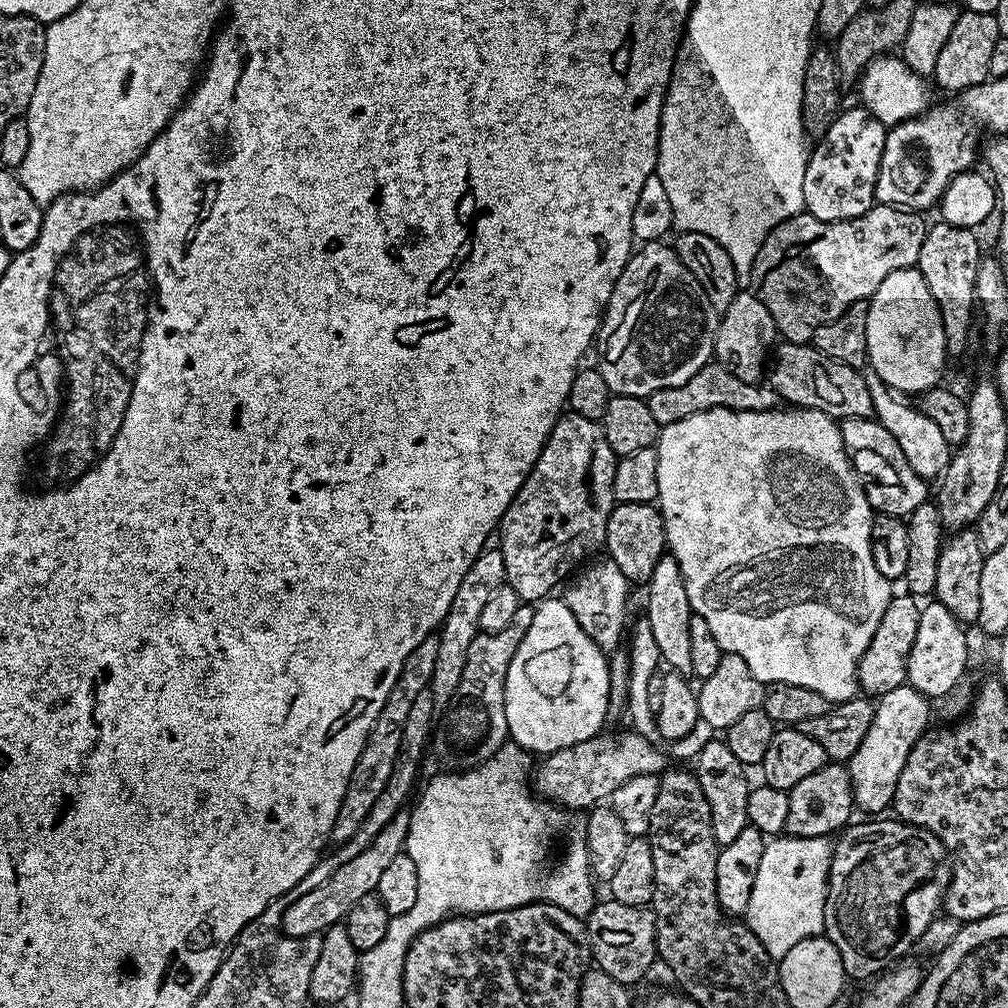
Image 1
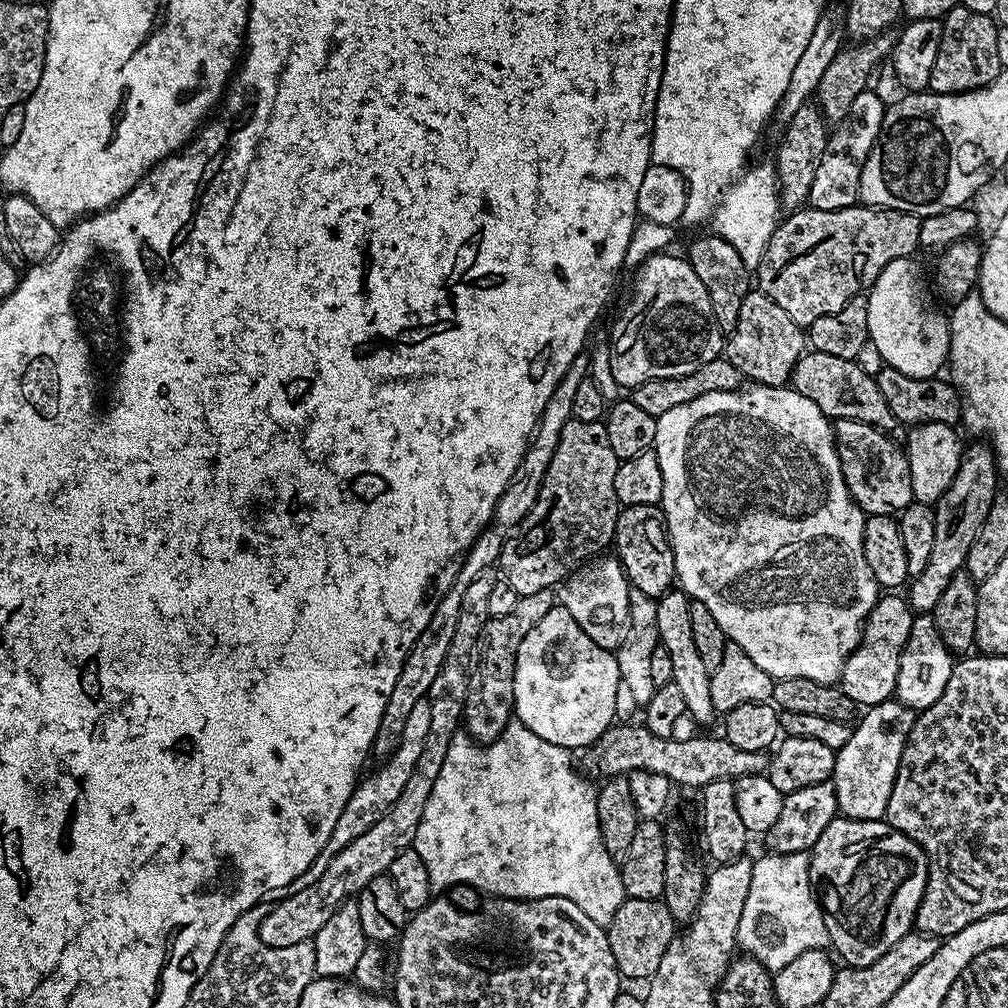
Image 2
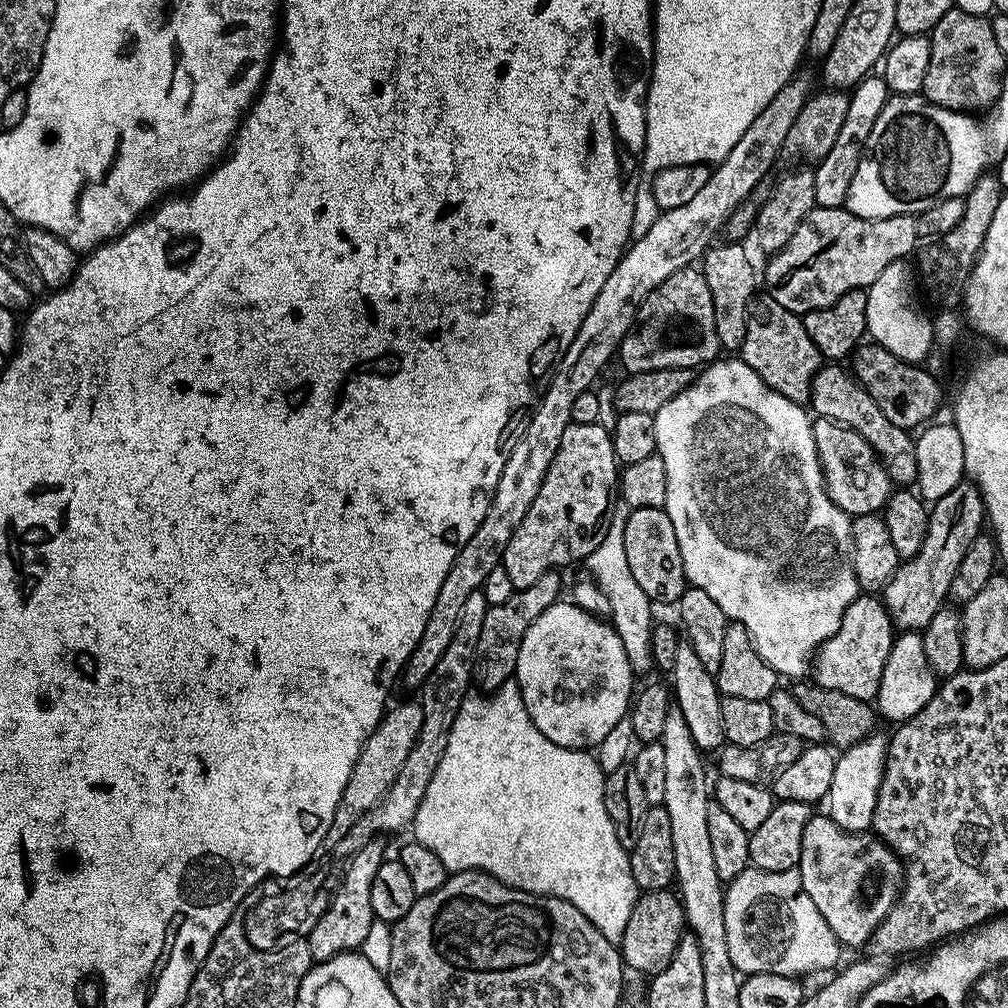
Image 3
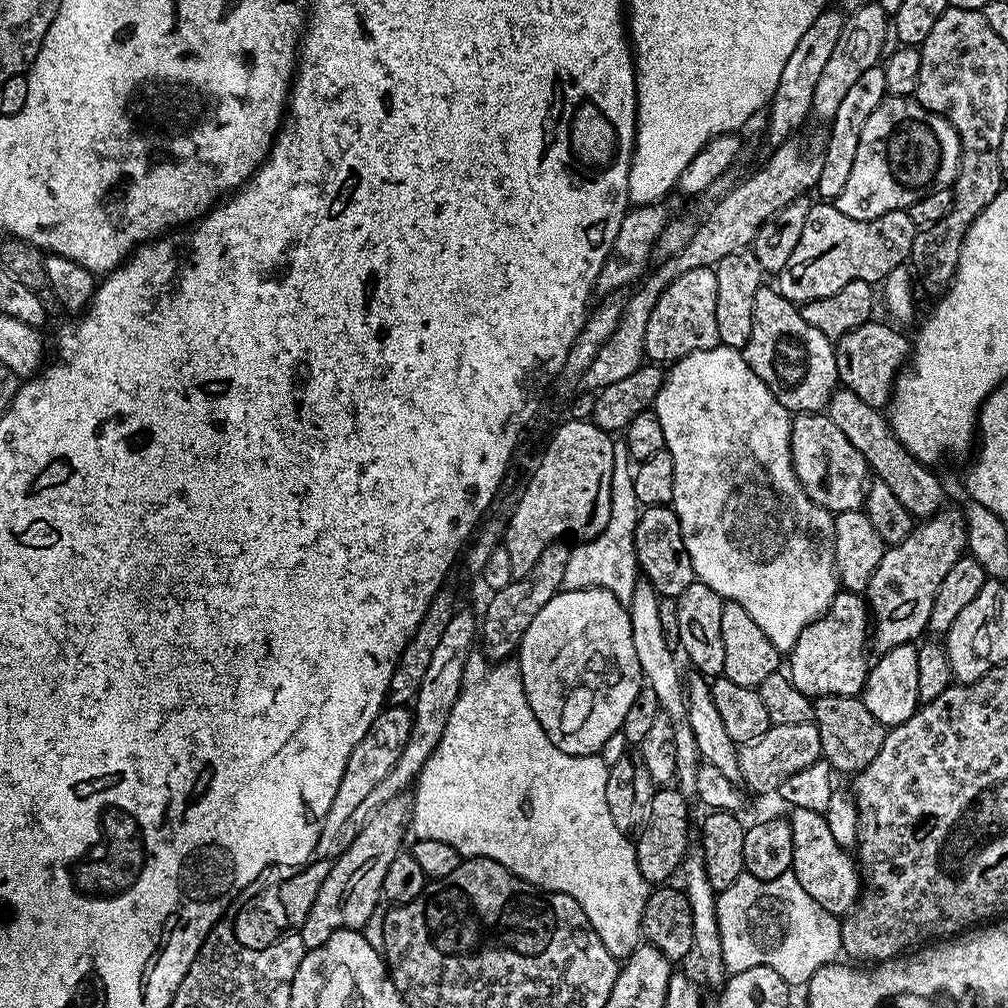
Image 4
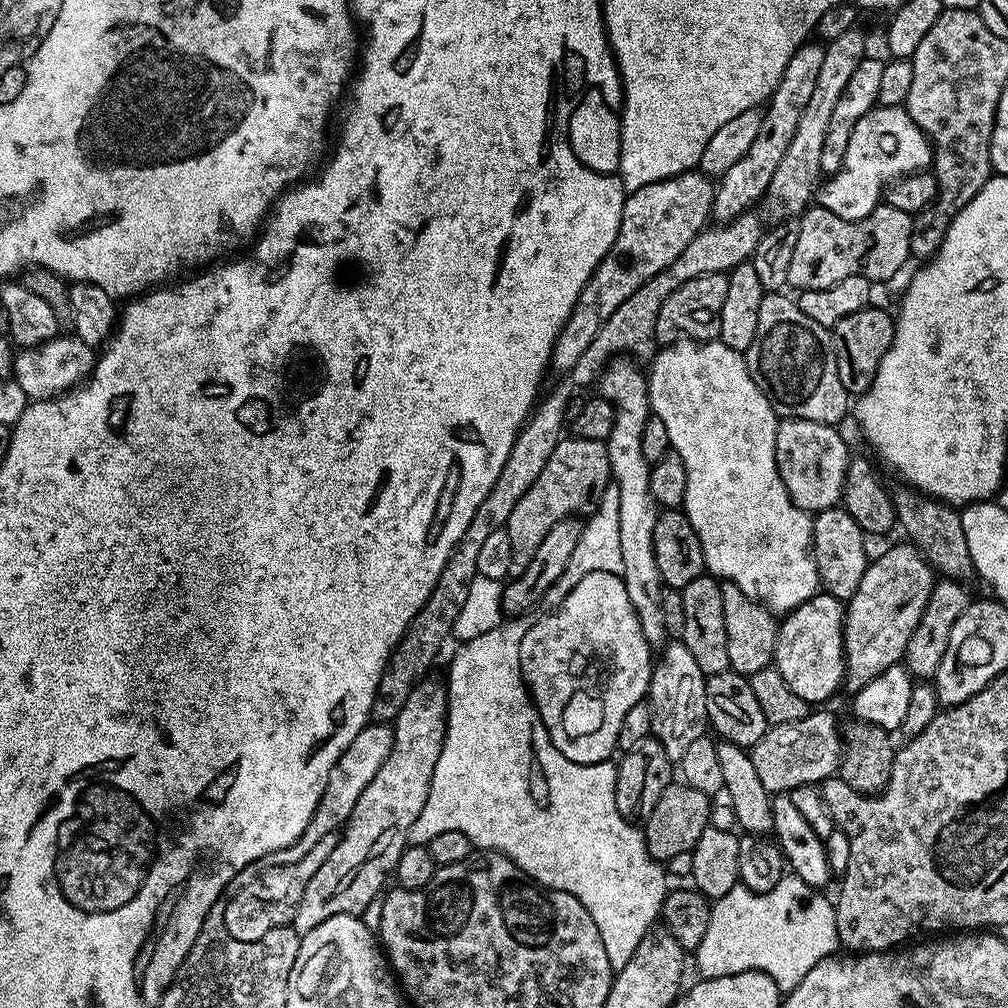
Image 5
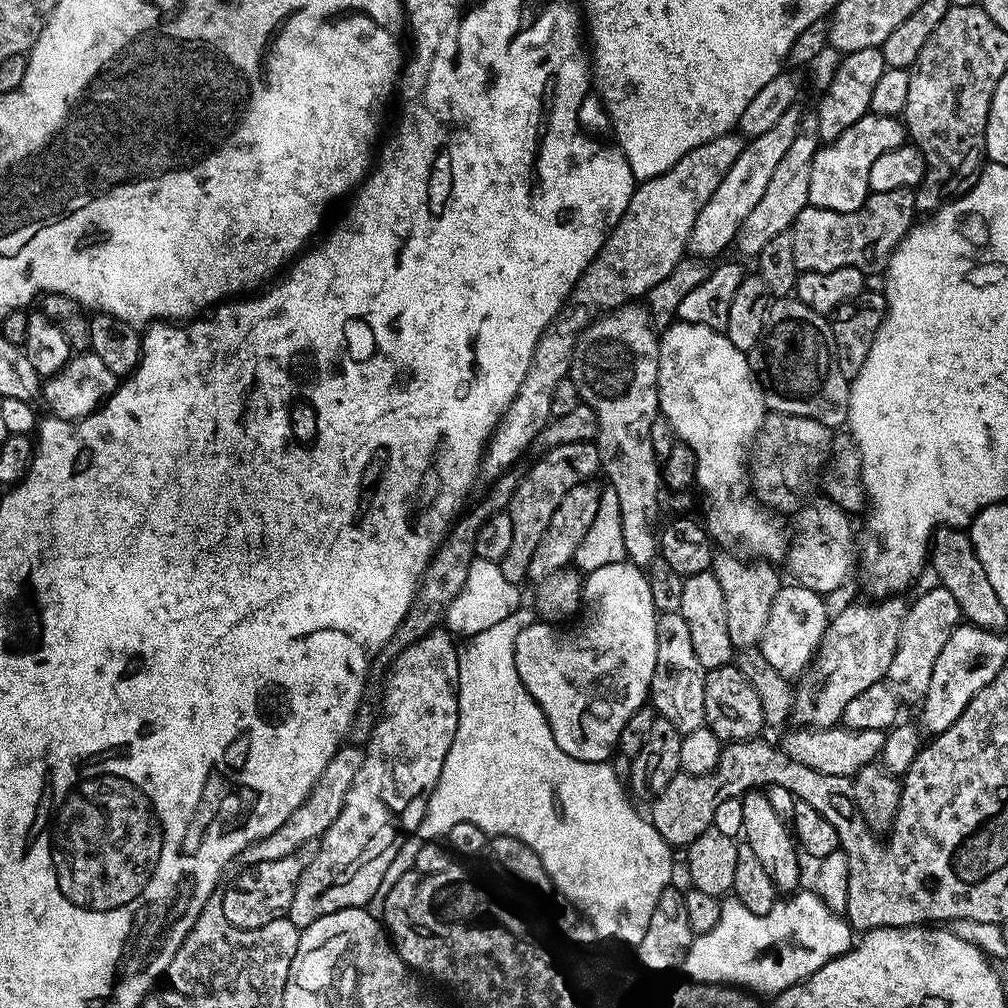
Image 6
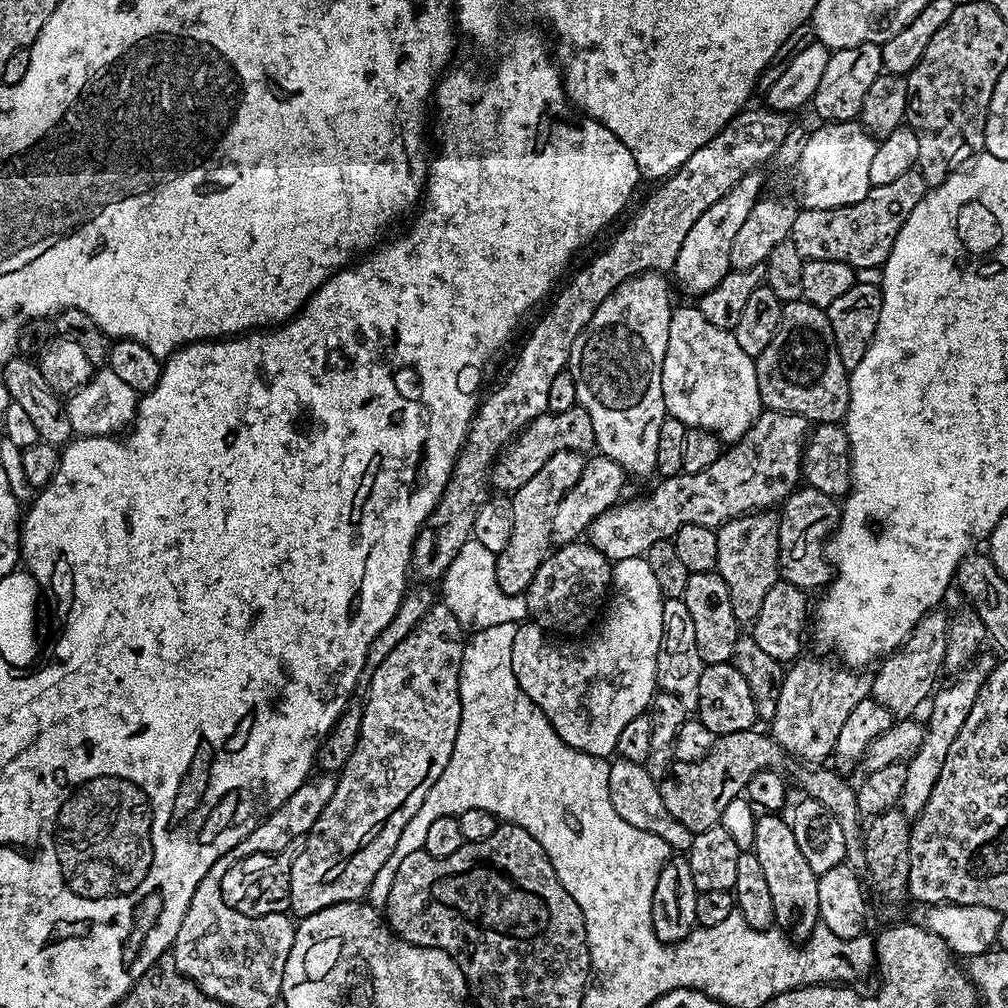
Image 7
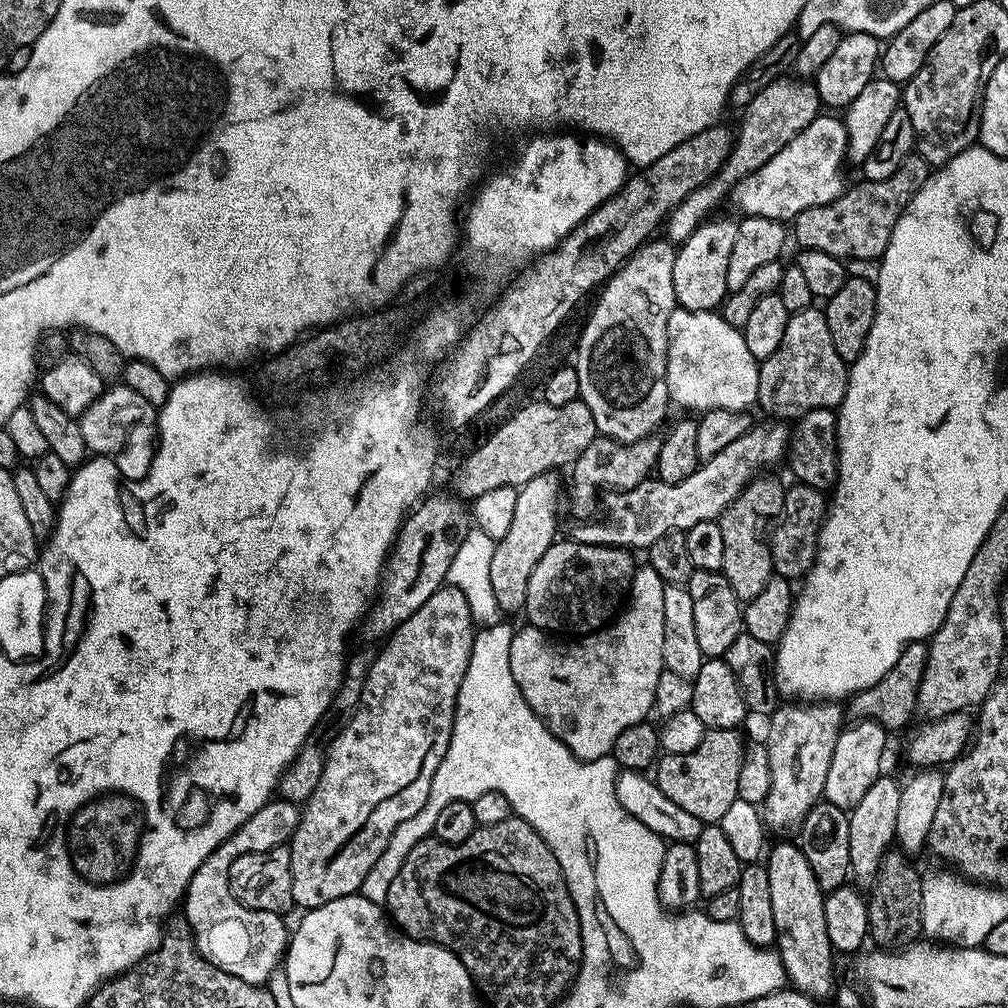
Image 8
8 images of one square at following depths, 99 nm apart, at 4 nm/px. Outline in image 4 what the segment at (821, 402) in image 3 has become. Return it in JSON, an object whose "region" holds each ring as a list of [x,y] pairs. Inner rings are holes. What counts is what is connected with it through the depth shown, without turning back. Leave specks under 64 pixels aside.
{"region":[[[840,386],[828,400],[826,415],[832,419],[834,426],[838,426],[838,430],[842,430],[842,434],[846,434],[846,438],[850,438],[854,450],[866,458],[871,475],[890,486],[890,491],[897,496],[898,502],[902,502],[902,506],[906,506],[913,518],[935,516],[945,507],[946,489],[941,478],[939,480],[929,465],[921,463],[906,450],[906,446],[902,446],[894,434],[889,417],[881,409],[866,406],[858,394]]]}

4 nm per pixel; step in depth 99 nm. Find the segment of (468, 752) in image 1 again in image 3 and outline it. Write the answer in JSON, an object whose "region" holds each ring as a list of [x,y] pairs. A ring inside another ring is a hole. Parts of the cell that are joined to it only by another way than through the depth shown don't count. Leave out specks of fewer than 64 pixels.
{"region":[[[553,570],[542,574],[538,582],[525,588],[517,588],[513,591],[502,606],[489,607],[485,620],[482,622],[482,634],[478,634],[478,646],[476,647],[476,658],[472,662],[472,674],[475,687],[491,694],[501,688],[507,680],[513,679],[516,674],[516,663],[518,662],[518,650],[522,646],[522,638],[526,638],[526,630],[551,604],[561,599],[559,571]]]}

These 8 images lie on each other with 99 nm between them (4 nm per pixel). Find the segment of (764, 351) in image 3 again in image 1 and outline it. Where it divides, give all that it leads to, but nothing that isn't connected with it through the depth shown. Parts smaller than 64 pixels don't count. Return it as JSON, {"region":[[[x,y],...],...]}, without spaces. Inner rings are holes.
{"region":[[[737,291],[734,302],[730,302],[730,306],[719,317],[716,326],[714,360],[738,378],[742,378],[742,382],[755,384],[765,375],[764,359],[767,358],[768,351],[770,351],[769,356],[773,351],[778,333],[770,310],[766,310],[766,306],[756,296],[755,291],[744,291]]]}

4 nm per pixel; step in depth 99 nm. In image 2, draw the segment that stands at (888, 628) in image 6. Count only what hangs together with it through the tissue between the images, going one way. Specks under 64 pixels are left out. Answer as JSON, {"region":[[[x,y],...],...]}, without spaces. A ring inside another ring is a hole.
{"region":[[[969,443],[963,449],[961,465],[958,466],[954,480],[934,505],[936,525],[934,526],[934,550],[930,550],[930,562],[926,570],[922,570],[922,574],[911,577],[906,588],[908,603],[920,614],[931,613],[938,598],[942,598],[945,590],[952,585],[953,577],[961,573],[966,562],[966,554],[970,550],[970,542],[974,542],[974,534],[978,534],[982,522],[986,522],[986,514],[990,514],[998,491],[996,456],[987,443],[972,443],[976,444]]]}

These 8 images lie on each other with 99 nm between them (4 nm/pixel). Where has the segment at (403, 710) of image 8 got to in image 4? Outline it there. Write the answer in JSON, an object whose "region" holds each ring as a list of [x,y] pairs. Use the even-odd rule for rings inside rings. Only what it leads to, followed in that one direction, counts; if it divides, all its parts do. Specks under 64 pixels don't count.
{"region":[[[397,798],[386,802],[376,813],[364,823],[362,830],[357,836],[353,836],[348,842],[347,848],[343,849],[332,860],[330,874],[326,874],[326,882],[322,882],[322,890],[318,890],[318,898],[314,898],[314,906],[310,906],[310,914],[306,914],[306,922],[298,930],[298,938],[304,943],[305,949],[320,948],[330,934],[338,930],[354,928],[360,930],[374,911],[374,906],[382,900],[382,878],[386,878],[386,869],[390,862],[402,851],[400,844],[404,840],[404,828],[410,824],[410,804],[407,799]]]}

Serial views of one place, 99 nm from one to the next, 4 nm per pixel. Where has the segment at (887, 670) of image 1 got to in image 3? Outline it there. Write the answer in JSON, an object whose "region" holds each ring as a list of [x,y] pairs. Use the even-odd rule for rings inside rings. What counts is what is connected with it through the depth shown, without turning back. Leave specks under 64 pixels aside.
{"region":[[[876,594],[856,596],[854,602],[846,606],[846,614],[838,630],[815,654],[815,683],[830,690],[842,690],[842,694],[850,694],[850,698],[875,701],[893,639],[892,616],[886,610],[883,599]]]}

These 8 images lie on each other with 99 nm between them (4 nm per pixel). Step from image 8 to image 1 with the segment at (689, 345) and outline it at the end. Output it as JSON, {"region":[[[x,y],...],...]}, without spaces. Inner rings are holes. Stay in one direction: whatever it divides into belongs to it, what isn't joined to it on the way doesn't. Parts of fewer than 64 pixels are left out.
{"region":[[[777,406],[770,410],[730,410],[729,408],[715,408],[714,410],[702,410],[698,414],[690,414],[690,418],[682,418],[678,422],[670,422],[660,429],[659,437],[654,445],[658,454],[658,507],[660,515],[664,517],[664,539],[667,551],[678,562],[682,570],[682,578],[686,582],[686,598],[690,598],[690,606],[695,615],[706,618],[710,625],[710,634],[714,634],[718,646],[723,652],[738,654],[746,666],[750,666],[750,674],[754,674],[756,680],[767,686],[769,684],[789,684],[790,686],[806,686],[806,690],[814,690],[822,694],[833,705],[840,706],[852,700],[858,694],[858,681],[856,672],[860,669],[860,659],[866,654],[878,626],[882,622],[882,614],[886,614],[888,603],[894,595],[893,581],[887,580],[882,574],[878,574],[878,566],[874,566],[874,554],[872,553],[872,521],[874,513],[870,502],[866,498],[864,488],[860,485],[860,479],[854,469],[850,458],[844,449],[840,425],[833,417],[827,416],[816,408],[798,408],[795,406]]]}

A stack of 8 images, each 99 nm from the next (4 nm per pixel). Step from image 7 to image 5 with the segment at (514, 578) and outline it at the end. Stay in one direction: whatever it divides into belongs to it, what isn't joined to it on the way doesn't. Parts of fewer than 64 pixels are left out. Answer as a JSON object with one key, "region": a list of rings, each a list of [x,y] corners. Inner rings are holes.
{"region":[[[569,435],[561,438],[558,446],[554,446],[554,454],[538,474],[538,479],[522,498],[518,498],[518,506],[510,514],[507,530],[510,534],[510,570],[509,577],[522,574],[526,566],[530,566],[530,558],[538,551],[542,538],[550,531],[554,522],[569,518],[584,518],[595,512],[604,491],[610,487],[612,467],[608,457],[608,446],[605,441],[591,440],[581,436]]]}

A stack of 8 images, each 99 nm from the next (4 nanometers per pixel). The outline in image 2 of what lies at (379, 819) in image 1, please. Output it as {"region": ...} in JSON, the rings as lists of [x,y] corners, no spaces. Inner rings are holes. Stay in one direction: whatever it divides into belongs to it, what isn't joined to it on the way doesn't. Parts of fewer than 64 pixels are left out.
{"region":[[[425,698],[410,710],[400,741],[395,750],[381,763],[384,765],[377,772],[370,773],[368,777],[365,775],[357,783],[342,814],[338,814],[338,822],[334,822],[334,830],[330,830],[330,838],[326,838],[326,846],[322,846],[318,858],[314,858],[314,862],[310,862],[307,870],[298,874],[298,878],[294,878],[291,885],[293,889],[314,886],[314,882],[318,882],[318,878],[322,878],[322,874],[326,874],[326,866],[330,866],[332,859],[343,848],[350,846],[350,842],[354,842],[354,838],[358,838],[358,834],[370,830],[370,826],[374,826],[374,822],[378,822],[378,818],[382,818],[390,810],[390,806],[394,806],[394,802],[398,802],[398,794],[402,794],[402,790],[406,787],[406,781],[410,779],[410,774],[414,774],[414,762],[418,762],[418,754],[422,754],[422,745],[426,743],[426,733],[429,730],[430,702]]]}

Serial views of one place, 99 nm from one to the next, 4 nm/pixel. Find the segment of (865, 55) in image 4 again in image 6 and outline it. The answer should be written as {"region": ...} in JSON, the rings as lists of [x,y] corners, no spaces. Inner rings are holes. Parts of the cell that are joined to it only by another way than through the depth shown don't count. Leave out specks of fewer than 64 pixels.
{"region":[[[812,110],[805,111],[794,142],[790,142],[790,150],[786,150],[782,162],[778,162],[778,167],[775,168],[766,191],[754,206],[754,210],[750,210],[746,222],[742,222],[734,241],[735,251],[738,250],[749,258],[759,256],[761,250],[777,234],[789,231],[798,218],[798,214],[802,214],[802,210],[809,207],[810,170],[816,157],[816,149],[821,147],[821,144],[822,141],[816,130],[816,113]]]}

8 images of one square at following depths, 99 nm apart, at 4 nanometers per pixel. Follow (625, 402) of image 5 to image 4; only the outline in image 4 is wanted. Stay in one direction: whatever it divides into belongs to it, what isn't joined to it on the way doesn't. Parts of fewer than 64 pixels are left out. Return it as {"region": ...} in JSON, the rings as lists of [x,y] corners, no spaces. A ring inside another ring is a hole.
{"region":[[[637,579],[634,594],[627,604],[630,614],[630,630],[634,634],[634,651],[638,653],[638,666],[644,675],[644,684],[658,694],[658,702],[663,715],[667,716],[672,726],[672,742],[676,746],[676,780],[679,791],[692,794],[696,791],[696,770],[702,763],[698,746],[694,742],[694,730],[688,725],[688,704],[686,701],[686,684],[680,680],[680,664],[676,661],[677,653],[666,642],[662,630],[662,618],[658,615],[658,606],[662,597],[654,590],[650,581]]]}

